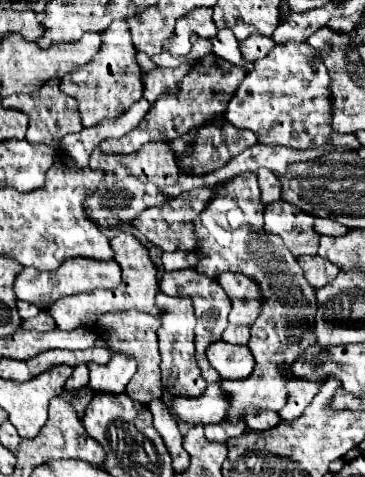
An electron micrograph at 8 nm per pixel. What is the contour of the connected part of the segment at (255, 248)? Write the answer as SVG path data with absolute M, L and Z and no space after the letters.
M242 173L240 177L234 177L232 181L226 181L224 185L220 185L214 197L210 199L210 203L206 205L206 209L200 213L200 217L194 219L194 233L196 233L194 251L198 253L198 263L194 271L204 273L212 279L216 279L224 271L242 273L248 279L252 279L260 287L260 293L262 293L262 313L258 315L256 323L250 327L252 337L248 341L248 347L250 351L254 351L254 359L256 359L254 373L242 381L224 381L224 389L232 393L232 409L228 411L228 417L226 417L230 421L242 419L242 413L248 407L260 407L260 409L272 409L272 411L282 409L288 399L286 381L292 379L292 375L286 377L286 365L292 365L296 359L300 359L300 345L304 349L316 345L316 335L308 331L292 331L292 315L290 315L290 321L286 315L288 309L292 307L314 307L316 309L316 289L306 281L302 267L298 265L296 257L288 251L284 241L278 235L268 235L264 231L264 209L266 205L260 201L260 187L258 187L256 173Z

